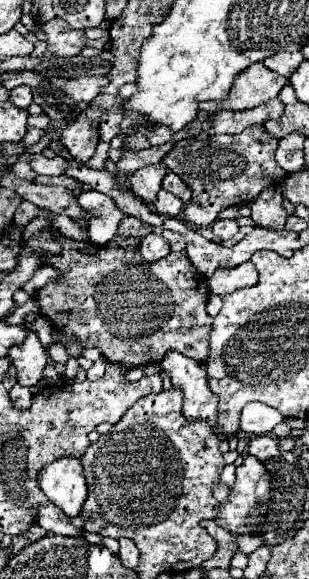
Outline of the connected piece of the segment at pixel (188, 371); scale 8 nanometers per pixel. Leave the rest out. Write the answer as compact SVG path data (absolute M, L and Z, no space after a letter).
M171 350L159 366L169 372L173 386L183 390L183 414L185 418L203 418L219 434L215 420L217 420L217 394L211 392L207 384L207 370L201 362L187 358L175 350Z

